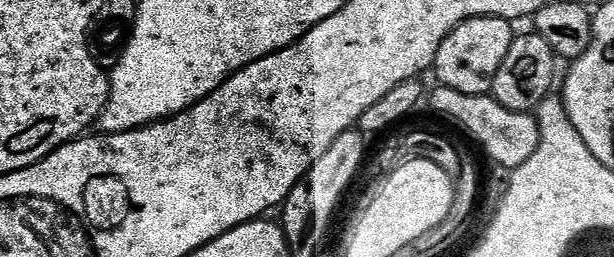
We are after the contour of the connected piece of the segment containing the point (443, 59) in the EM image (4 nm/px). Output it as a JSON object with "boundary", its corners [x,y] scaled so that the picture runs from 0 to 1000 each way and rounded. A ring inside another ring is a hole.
{"boundary":[[[785,62],[746,93],[718,167],[708,214],[705,284],[713,323],[725,342],[736,342],[751,366],[765,374],[792,374],[798,362],[800,327],[806,311],[816,241],[822,241],[822,210],[829,210],[829,179],[839,156],[842,125],[836,117],[834,82]]]}

